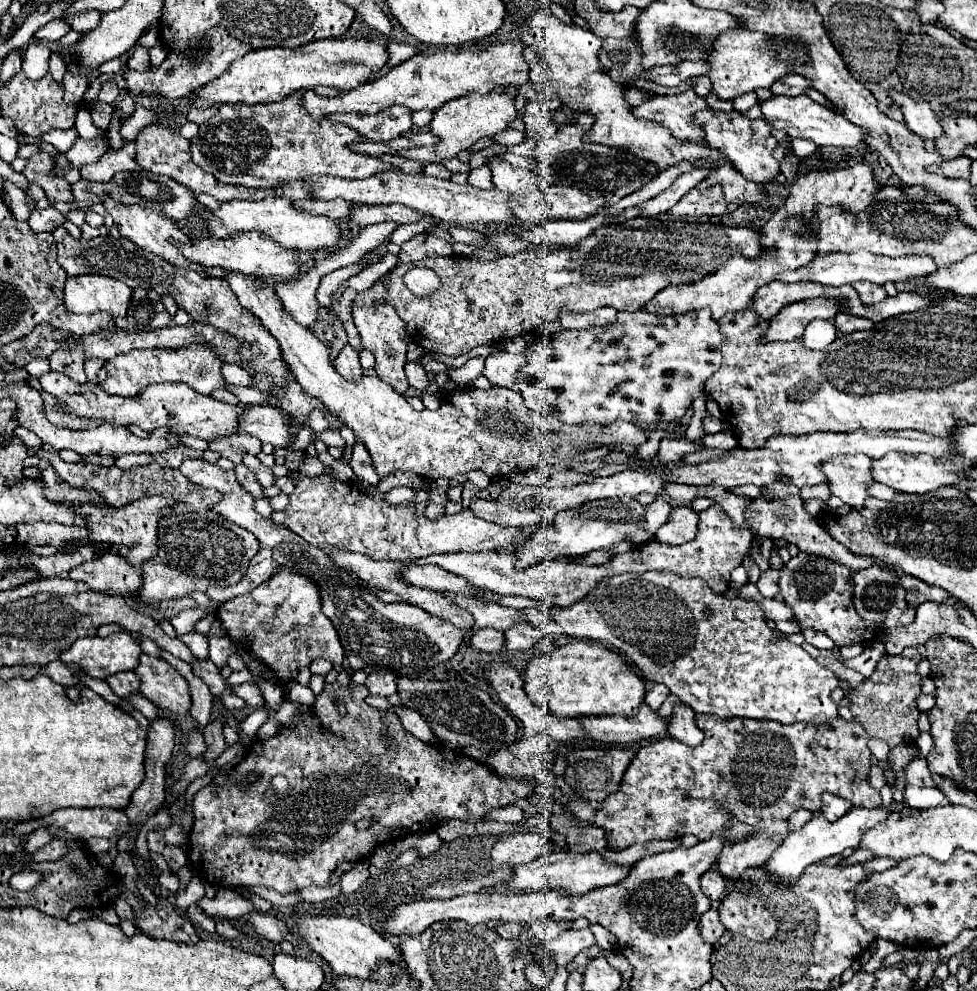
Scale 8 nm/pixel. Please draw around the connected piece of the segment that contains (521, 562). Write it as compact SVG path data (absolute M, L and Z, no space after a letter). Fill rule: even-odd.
M625 495L625 497L615 497L615 499L589 501L581 505L581 509L557 513L553 525L537 527L537 531L531 535L529 541L515 547L517 567L529 567L529 565L535 565L535 561L551 561L551 559L557 559L559 555L577 557L595 549L609 549L611 545L621 543L621 541L631 541L633 545L653 543L655 535L647 533L641 527L641 523L645 521L645 511L647 511L645 505ZM607 517L609 521L605 521Z

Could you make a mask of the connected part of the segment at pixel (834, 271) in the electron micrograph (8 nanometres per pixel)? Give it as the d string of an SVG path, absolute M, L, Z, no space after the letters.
M853 251L853 253L829 253L829 255L817 255L809 265L805 265L805 267L799 267L799 269L795 269L795 271L787 271L787 273L783 273L781 277L777 277L777 279L781 279L781 281L787 281L787 283L793 283L793 281L815 281L815 283L823 283L823 285L833 285L833 287L841 287L841 285L853 285L853 283L857 283L857 281L869 281L869 283L877 283L877 285L885 285L887 281L905 281L905 279L909 279L909 277L921 277L921 275L929 275L929 273L933 273L933 271L937 271L937 265L935 265L935 259L933 257L929 257L929 255L913 255L913 257L895 257L895 259L891 259L891 257L881 257L881 255L873 255L873 253L867 253L867 251Z

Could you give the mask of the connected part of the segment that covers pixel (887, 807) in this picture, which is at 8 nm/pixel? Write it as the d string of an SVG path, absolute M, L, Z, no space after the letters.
M883 787L881 789L881 805L875 809L861 809L861 807L853 807L849 813L845 813L841 819L837 821L825 821L821 815L813 817L801 831L793 831L789 833L789 837L783 841L781 849L777 849L777 853L773 853L773 857L763 865L769 873L781 877L781 879L797 879L803 869L819 859L831 857L831 855L839 855L843 853L847 847L857 849L857 841L861 841L861 835L869 829L873 829L877 823L887 821L887 817L891 815L891 803L893 803L893 795L891 789Z

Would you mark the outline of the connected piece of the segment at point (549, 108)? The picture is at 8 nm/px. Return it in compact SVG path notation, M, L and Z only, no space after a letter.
M547 99L547 101L529 101L527 105L525 105L525 111L523 111L523 123L525 123L525 133L529 135L529 137L539 137L537 135L537 131L539 131L539 127L541 125L545 125L549 119L551 119L551 115L561 107L559 105L559 101L561 99Z

